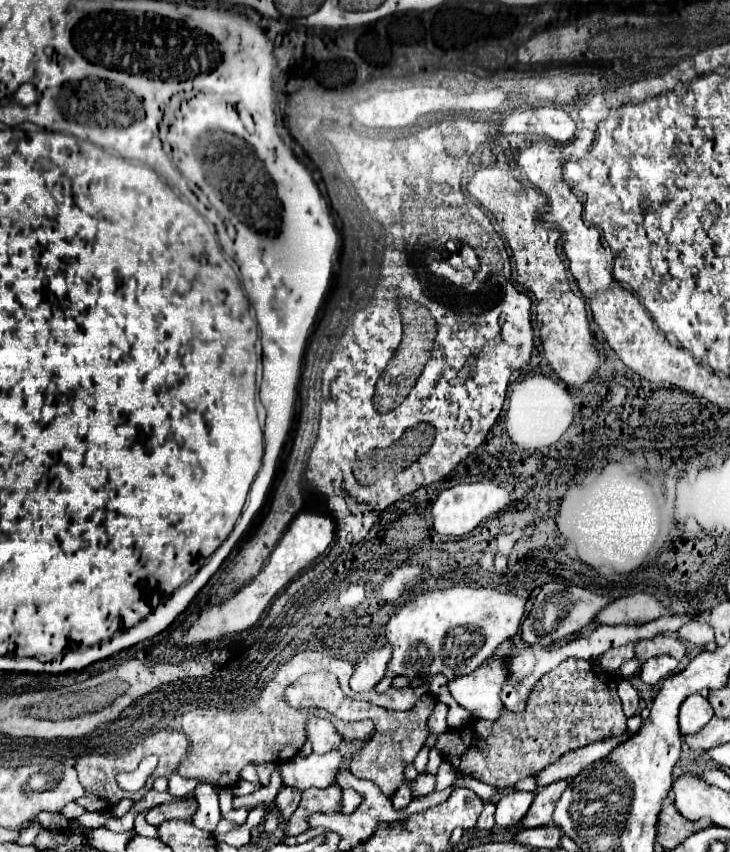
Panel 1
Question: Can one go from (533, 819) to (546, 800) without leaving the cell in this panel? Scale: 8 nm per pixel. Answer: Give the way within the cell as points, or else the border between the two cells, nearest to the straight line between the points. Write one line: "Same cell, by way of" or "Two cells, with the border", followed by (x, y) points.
Same cell, by way of (540, 820), (537, 804)

